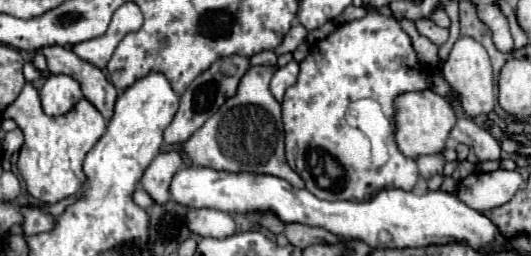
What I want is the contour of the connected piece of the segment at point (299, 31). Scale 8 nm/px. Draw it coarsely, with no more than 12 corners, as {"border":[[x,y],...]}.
{"border":[[295,25],[285,41],[275,49],[275,53],[295,51],[307,37],[303,25]]}

